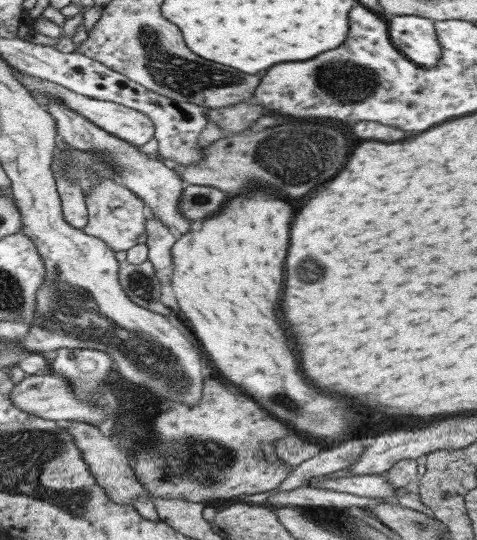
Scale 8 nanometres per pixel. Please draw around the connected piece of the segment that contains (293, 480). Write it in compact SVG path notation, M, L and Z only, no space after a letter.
M352 439L347 443L321 448L317 455L291 468L291 471L279 483L277 489L267 491L267 493L238 496L238 498L251 506L264 504L269 496L273 496L277 492L297 489L311 477L324 476L327 473L339 471L339 469L347 469L347 466L351 462L355 462L359 458L359 454L363 452L365 446L363 447L362 442L359 439Z

